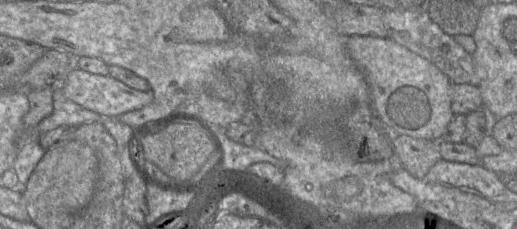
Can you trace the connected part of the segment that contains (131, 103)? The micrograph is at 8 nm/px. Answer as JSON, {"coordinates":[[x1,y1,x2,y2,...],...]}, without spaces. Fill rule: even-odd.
{"coordinates":[[78,68,72,70,58,88,67,99,84,109,101,115,101,117,119,117,126,112,140,109,153,101,152,92,133,89,110,75,92,74]]}

